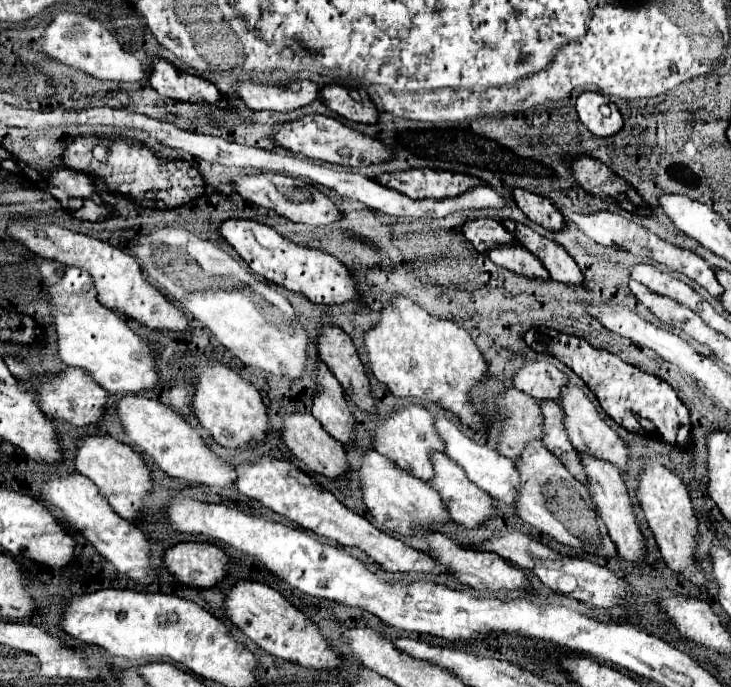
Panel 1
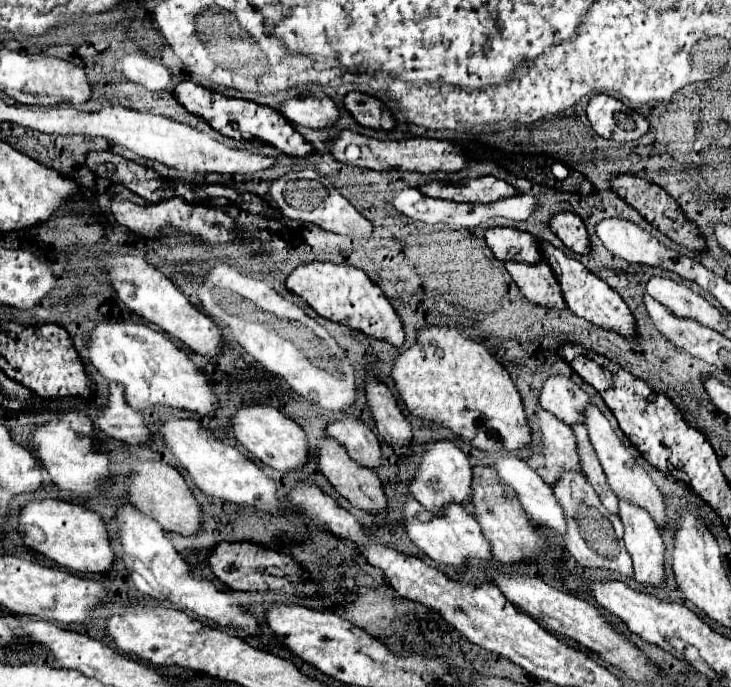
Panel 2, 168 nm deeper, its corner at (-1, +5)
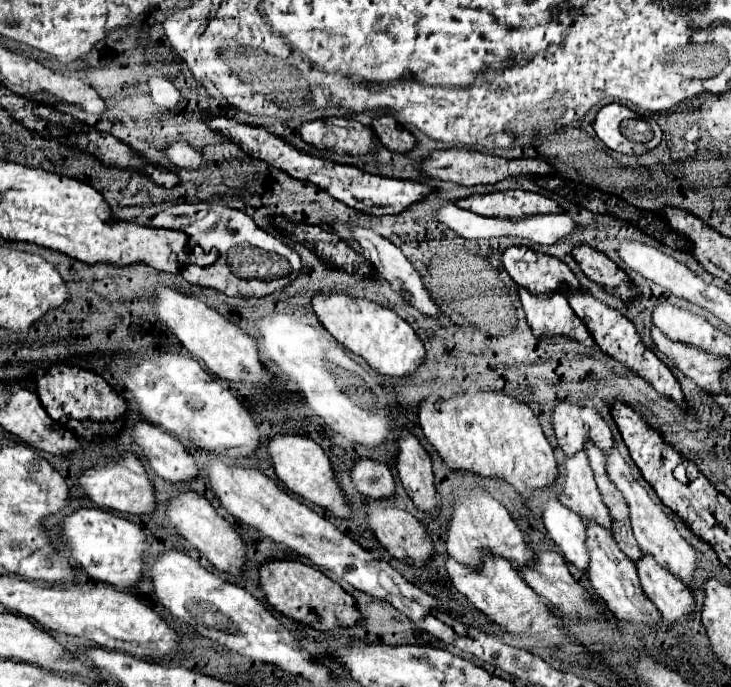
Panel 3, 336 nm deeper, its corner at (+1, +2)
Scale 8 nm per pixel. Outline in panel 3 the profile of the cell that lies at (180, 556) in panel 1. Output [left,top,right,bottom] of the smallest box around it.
[259,561,363,631]

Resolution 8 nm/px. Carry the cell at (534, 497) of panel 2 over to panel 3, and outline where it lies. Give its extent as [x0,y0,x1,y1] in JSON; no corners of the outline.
[543,499,589,575]

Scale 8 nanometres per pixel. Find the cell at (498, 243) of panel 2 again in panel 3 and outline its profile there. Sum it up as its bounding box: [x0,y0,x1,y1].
[503,247,581,297]

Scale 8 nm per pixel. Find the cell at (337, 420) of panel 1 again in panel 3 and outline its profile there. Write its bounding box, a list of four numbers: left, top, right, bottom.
[351,459,395,499]

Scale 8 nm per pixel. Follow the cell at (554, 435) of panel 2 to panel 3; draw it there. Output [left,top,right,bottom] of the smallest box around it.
[559,451,613,533]

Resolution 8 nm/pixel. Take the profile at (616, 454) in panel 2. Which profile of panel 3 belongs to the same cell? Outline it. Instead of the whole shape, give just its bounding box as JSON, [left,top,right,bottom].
[605,449,697,587]

